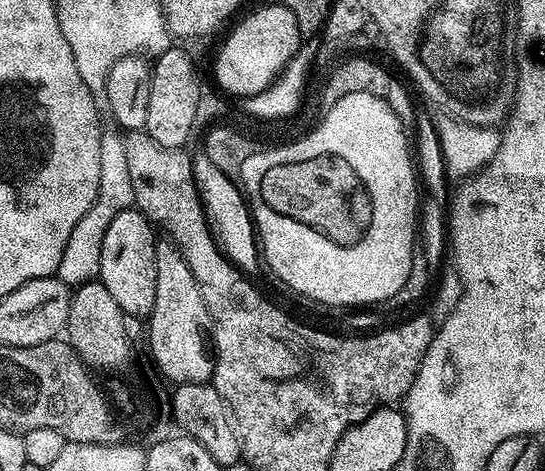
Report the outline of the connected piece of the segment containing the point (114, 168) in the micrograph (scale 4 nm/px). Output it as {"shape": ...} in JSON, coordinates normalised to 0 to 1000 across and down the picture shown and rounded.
{"shape":[[[187,280],[182,304],[182,406],[167,448],[138,473],[130,499],[123,505],[123,524],[116,524],[116,550],[108,550],[103,588],[128,609],[156,605],[161,597],[176,597],[185,586],[189,558],[189,499],[196,499],[196,482],[204,482],[204,465],[224,452],[228,444],[246,442],[248,397],[240,397],[240,355],[233,355],[233,312],[229,291],[220,280]]]}

